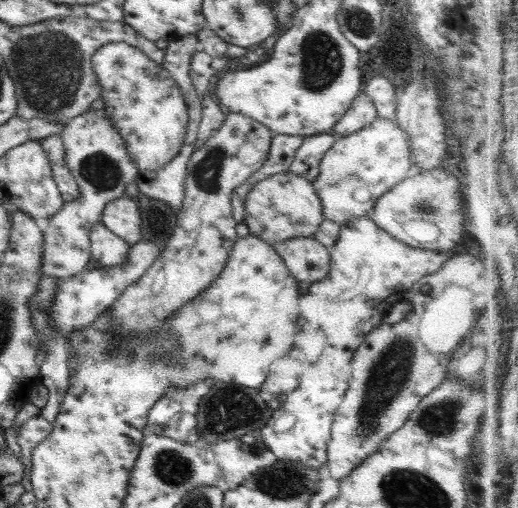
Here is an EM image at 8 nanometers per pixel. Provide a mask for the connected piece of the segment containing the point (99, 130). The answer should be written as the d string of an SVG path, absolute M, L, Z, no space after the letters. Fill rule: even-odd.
M104 109L87 110L85 113L72 117L64 123L59 133L65 148L65 163L73 174L79 187L79 197L63 204L63 207L48 218L35 218L36 224L43 232L42 264L40 271L43 277L71 278L88 266L94 265L91 253L89 230L101 219L105 206L110 201L126 195L126 186L133 183L139 176L138 167L134 164L121 134L114 128L110 117Z

